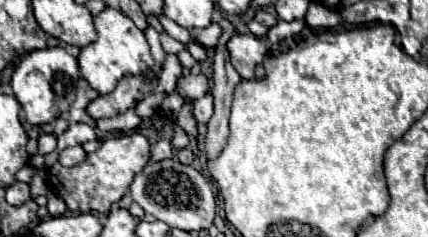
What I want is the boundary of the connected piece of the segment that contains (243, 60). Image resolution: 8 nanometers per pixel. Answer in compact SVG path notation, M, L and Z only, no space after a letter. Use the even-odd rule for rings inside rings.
M234 34L228 42L230 60L244 80L254 80L254 68L262 62L268 48L268 40L260 40L252 34Z

